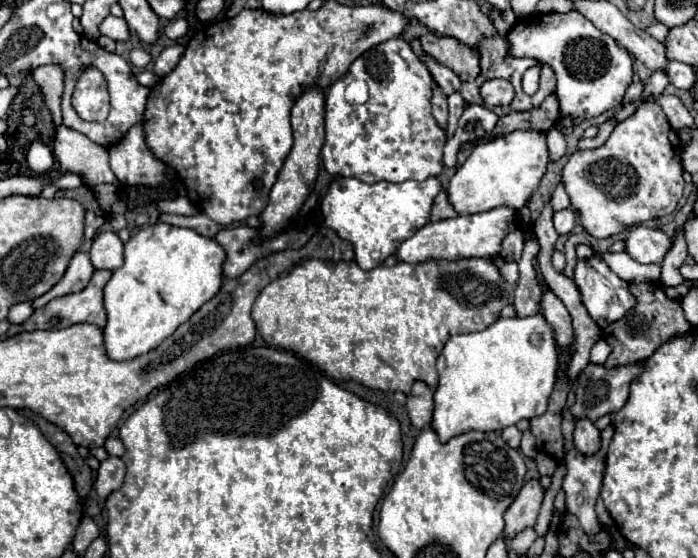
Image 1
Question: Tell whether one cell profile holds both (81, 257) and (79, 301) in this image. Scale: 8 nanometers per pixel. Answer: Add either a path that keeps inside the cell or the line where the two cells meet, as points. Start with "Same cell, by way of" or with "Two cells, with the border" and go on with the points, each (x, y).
Two cells, with the border (35, 309), (42, 308), (50, 300), (55, 300), (60, 296), (81, 292), (90, 283), (95, 270)

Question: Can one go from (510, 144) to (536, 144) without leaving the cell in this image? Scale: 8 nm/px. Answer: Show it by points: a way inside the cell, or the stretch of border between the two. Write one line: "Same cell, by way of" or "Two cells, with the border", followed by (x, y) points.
Same cell, by way of (523, 146)

